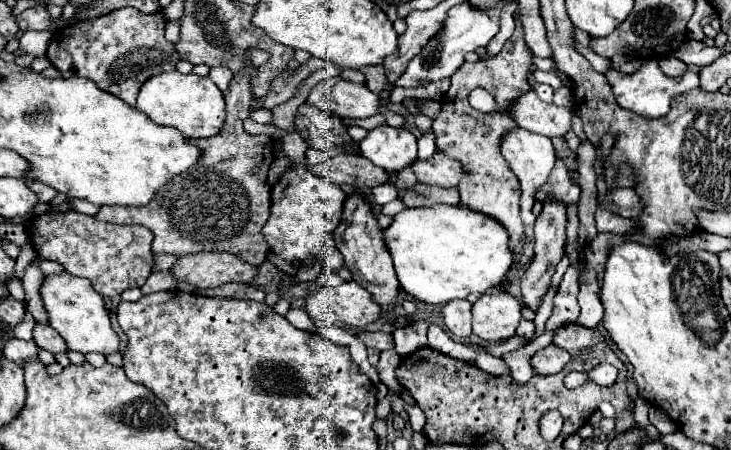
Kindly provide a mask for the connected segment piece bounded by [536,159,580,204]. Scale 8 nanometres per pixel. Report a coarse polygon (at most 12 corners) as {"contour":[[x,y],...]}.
{"contour":[[557,159],[548,182],[536,192],[564,204],[580,200],[580,186],[570,182],[568,168]]}

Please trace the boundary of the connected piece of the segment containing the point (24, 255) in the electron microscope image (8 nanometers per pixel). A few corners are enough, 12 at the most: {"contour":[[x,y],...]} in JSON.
{"contour":[[30,240],[16,258],[16,276],[22,280],[24,268],[36,258]]}

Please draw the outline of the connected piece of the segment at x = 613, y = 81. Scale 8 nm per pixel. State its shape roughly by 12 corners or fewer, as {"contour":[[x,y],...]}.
{"contour":[[656,60],[606,72],[616,102],[646,118],[666,116],[698,74],[666,76]]}

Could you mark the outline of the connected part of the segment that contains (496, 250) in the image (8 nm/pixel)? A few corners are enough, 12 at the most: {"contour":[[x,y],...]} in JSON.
{"contour":[[460,204],[384,230],[402,290],[482,296],[514,264],[506,228]]}

